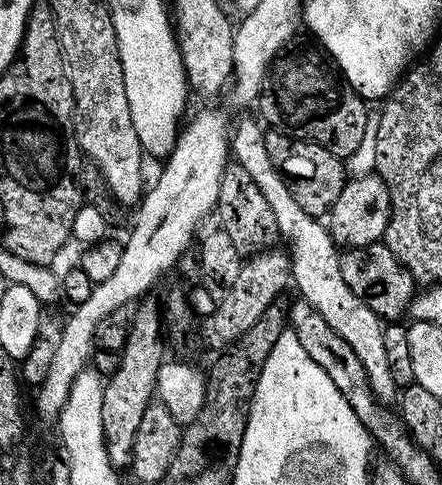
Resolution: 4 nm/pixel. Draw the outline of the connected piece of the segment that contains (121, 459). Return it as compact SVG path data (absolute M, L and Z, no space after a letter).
M138 302L137 315L132 316L129 325L129 336L124 349L119 353L121 359L113 376L108 377L102 389L103 397L103 437L107 457L111 465L118 469L128 468L133 461L135 433L139 431L139 421L143 421L143 413L147 413L150 403L154 402L155 392L159 387L161 365L166 358L163 335L163 315L153 303Z

